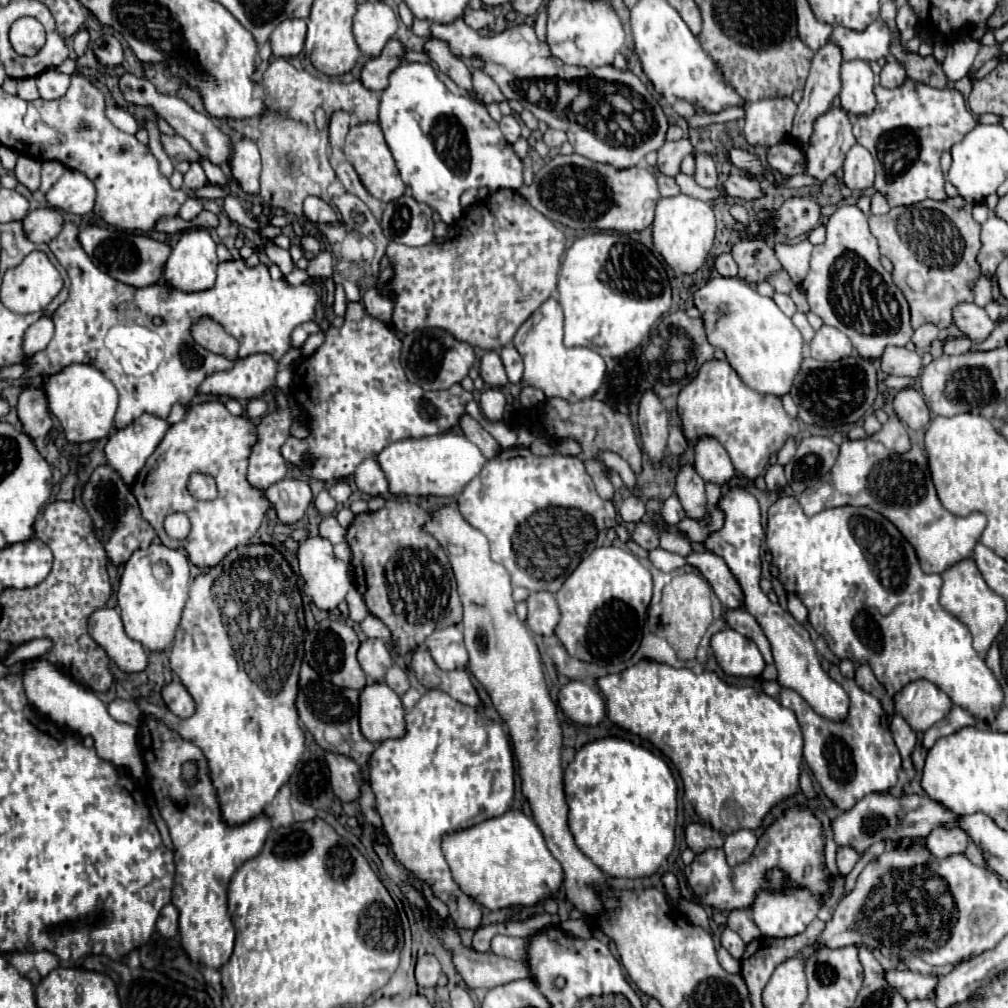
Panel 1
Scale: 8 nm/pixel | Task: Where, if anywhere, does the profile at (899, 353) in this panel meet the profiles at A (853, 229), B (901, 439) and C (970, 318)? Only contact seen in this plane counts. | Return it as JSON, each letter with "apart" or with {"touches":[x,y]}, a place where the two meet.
{"A":{"touches":[888,347]},"B":"apart","C":"apart"}

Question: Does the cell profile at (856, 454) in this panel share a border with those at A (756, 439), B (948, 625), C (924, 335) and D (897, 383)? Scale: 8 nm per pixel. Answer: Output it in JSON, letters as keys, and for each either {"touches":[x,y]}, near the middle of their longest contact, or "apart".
{"A":"apart","B":{"touches":[883,516]},"C":"apart","D":"apart"}

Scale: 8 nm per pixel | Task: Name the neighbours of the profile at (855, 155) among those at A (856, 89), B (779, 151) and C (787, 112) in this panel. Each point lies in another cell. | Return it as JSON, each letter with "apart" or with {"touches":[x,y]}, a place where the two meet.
{"A":"apart","B":"apart","C":"apart"}

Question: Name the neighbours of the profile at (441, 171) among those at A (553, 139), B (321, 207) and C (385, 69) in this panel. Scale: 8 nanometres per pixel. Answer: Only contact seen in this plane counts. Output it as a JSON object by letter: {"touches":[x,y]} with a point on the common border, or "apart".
{"A":"apart","B":"apart","C":{"touches":[389,77]}}

